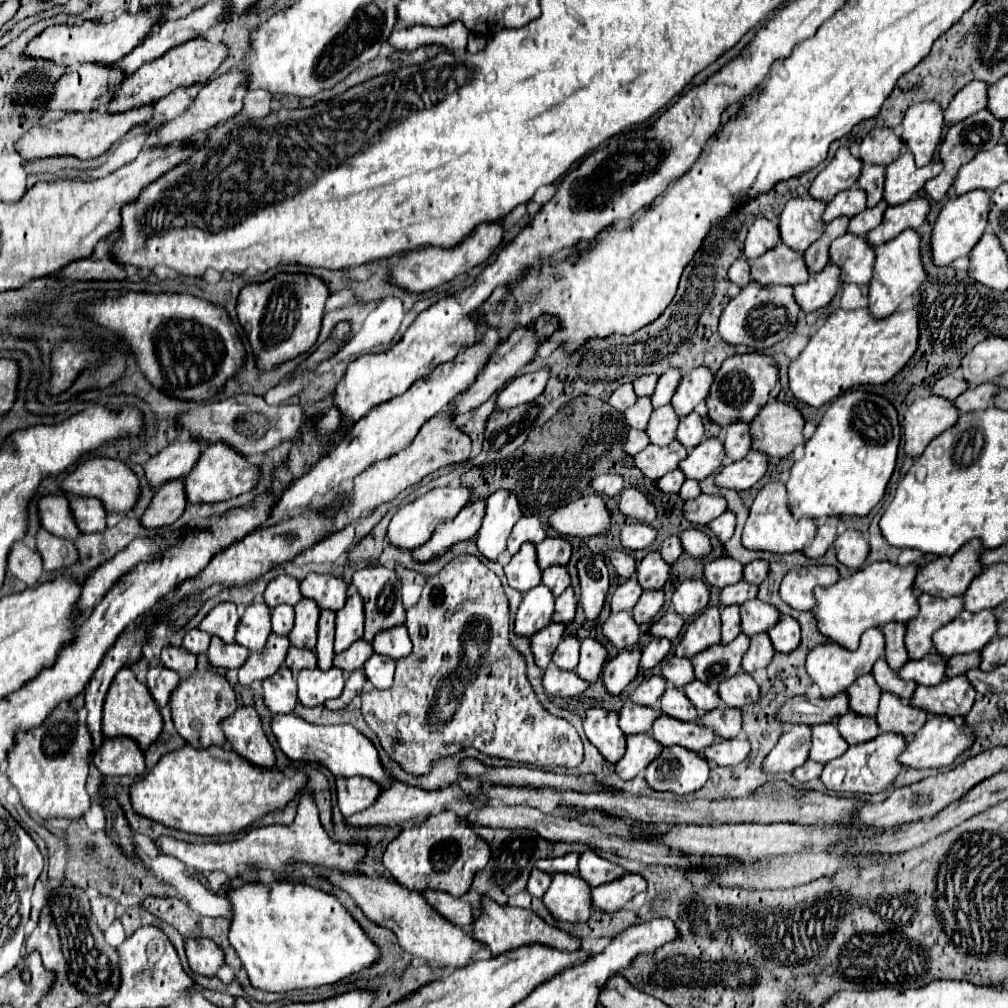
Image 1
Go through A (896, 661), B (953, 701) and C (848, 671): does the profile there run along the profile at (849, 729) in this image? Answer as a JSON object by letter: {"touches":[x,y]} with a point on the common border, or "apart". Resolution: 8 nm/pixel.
{"A":"apart","B":"apart","C":"apart"}

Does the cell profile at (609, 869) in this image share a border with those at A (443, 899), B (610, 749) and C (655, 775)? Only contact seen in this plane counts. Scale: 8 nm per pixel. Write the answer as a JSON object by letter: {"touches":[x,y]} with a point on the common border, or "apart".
{"A":"apart","B":"apart","C":"apart"}

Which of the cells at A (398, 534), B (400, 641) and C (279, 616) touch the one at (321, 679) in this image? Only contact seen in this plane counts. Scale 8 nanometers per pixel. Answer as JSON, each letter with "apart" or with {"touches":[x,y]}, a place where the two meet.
{"A":"apart","B":"apart","C":"apart"}

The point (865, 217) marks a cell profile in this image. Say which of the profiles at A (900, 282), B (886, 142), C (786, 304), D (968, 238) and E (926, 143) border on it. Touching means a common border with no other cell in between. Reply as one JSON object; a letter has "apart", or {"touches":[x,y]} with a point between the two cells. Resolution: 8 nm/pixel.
{"A":"apart","B":"apart","C":"apart","D":"apart","E":"apart"}

